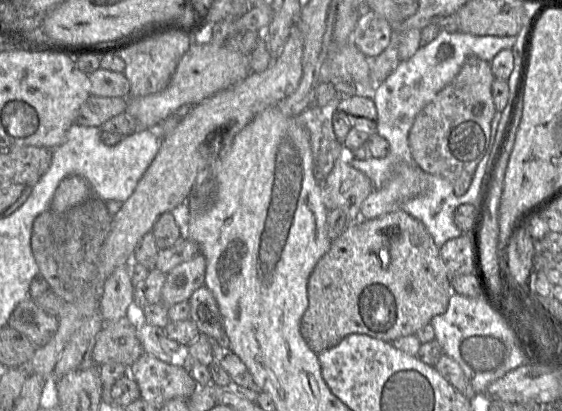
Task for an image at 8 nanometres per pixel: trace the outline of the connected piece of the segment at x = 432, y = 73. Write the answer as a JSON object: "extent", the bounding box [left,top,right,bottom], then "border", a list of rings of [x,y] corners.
{"extent":[349,33,517,189],"border":[[[468,33],[440,34],[428,45],[420,47],[408,60],[400,61],[396,70],[379,86],[374,94],[378,112],[376,132],[386,139],[390,151],[385,158],[358,160],[349,155],[349,163],[364,173],[372,182],[374,189],[381,188],[390,178],[395,165],[399,162],[414,163],[409,146],[409,132],[417,114],[430,103],[460,72],[468,56],[491,62],[503,49],[511,49],[517,41],[516,36],[477,36]]]}

